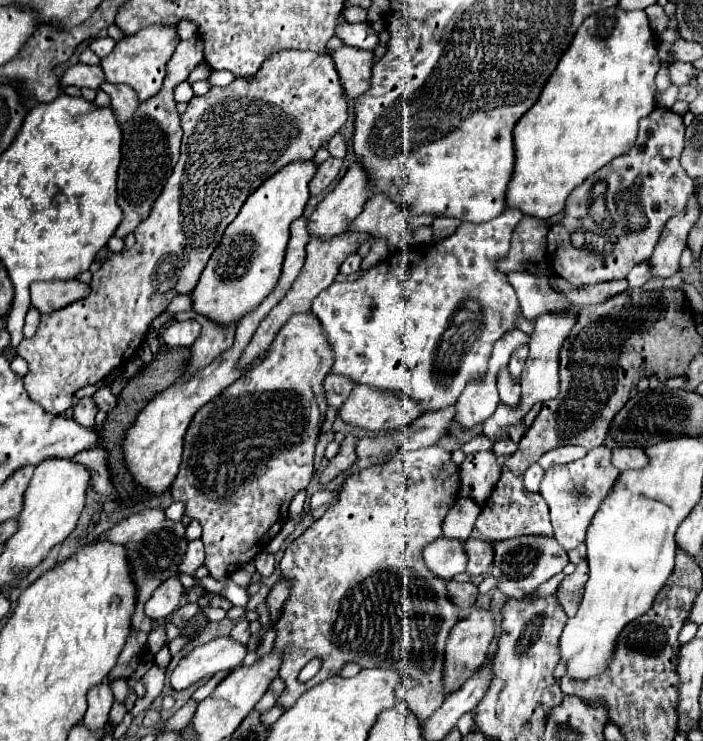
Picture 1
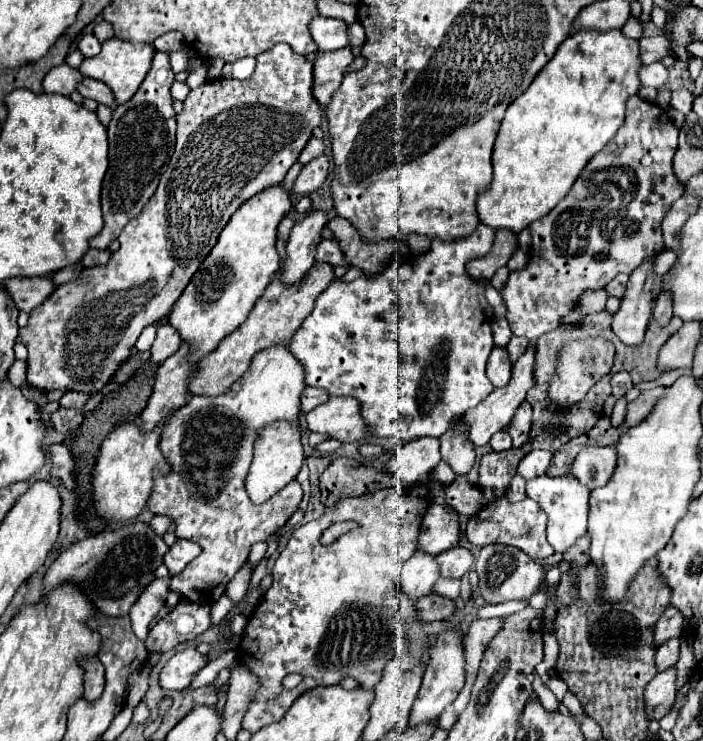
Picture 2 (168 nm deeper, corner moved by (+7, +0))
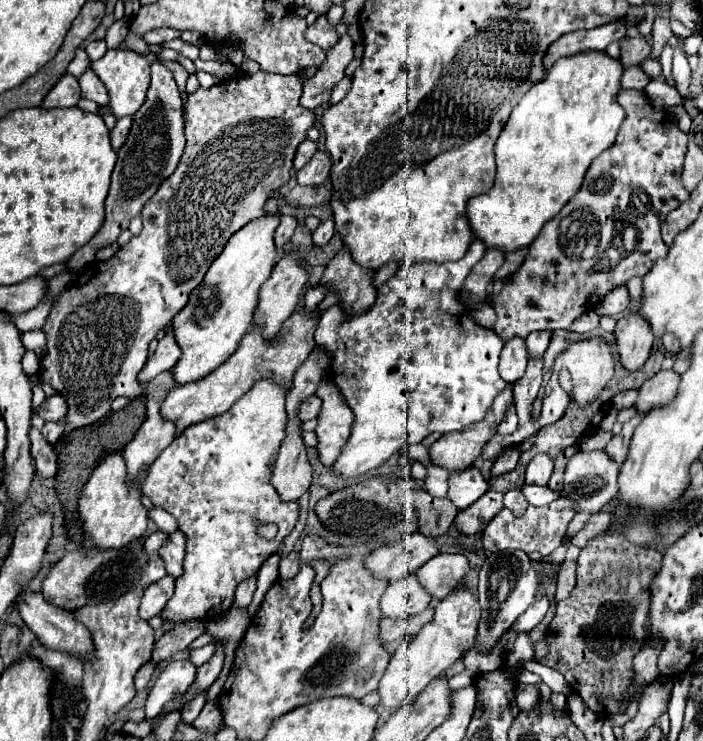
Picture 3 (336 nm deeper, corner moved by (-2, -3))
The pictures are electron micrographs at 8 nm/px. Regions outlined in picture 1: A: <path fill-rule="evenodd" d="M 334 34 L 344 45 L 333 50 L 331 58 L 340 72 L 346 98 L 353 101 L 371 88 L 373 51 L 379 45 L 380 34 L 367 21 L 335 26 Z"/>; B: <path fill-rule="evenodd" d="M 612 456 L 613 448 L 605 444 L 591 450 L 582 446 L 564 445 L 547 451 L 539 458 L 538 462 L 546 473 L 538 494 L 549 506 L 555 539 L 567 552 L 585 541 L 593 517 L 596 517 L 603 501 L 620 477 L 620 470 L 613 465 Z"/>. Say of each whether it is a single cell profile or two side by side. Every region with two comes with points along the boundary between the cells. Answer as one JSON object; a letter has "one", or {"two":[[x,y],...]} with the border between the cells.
{"A":{"two":[[344,45],[348,44],[372,51]]},"B":{"two":[[588,450],[580,458],[567,463],[555,464],[546,470]]}}

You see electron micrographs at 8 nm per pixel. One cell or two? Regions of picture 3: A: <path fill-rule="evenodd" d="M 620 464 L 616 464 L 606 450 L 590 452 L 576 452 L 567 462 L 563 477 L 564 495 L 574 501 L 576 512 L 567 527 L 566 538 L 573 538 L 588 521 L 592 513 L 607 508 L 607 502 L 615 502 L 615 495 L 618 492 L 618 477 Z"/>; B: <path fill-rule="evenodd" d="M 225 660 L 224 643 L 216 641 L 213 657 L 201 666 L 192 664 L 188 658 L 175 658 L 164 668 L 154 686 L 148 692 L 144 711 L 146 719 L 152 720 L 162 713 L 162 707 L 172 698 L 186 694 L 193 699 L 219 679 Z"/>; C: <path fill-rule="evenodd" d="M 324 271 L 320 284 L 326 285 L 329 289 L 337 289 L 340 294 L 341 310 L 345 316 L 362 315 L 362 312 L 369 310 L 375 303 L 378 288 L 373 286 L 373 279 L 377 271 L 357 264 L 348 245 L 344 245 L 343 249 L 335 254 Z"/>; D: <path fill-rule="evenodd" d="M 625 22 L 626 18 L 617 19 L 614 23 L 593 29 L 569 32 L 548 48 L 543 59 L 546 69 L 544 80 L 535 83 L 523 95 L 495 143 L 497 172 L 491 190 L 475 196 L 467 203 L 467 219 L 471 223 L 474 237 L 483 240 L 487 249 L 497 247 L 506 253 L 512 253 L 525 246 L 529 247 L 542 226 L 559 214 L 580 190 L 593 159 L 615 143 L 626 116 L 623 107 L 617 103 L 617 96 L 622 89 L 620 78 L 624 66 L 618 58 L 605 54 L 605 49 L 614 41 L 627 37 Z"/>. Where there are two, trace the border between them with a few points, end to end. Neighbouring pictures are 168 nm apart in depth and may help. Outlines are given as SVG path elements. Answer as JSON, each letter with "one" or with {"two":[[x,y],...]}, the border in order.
{"A":"one","B":{"two":[[198,667],[194,682],[187,689],[186,694]]},"C":"one","D":{"two":[[604,51],[587,50],[563,56],[546,71]]}}

